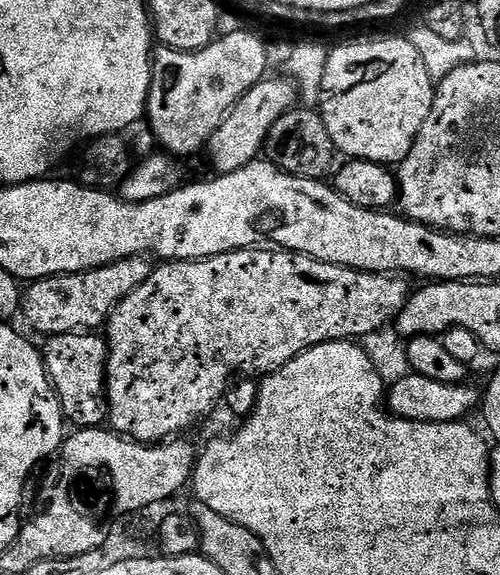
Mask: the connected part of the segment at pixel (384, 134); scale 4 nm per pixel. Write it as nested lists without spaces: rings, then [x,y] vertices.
[[[407,37],[348,42],[329,53],[318,113],[341,155],[361,162],[399,164],[430,116],[433,93],[434,79]]]

